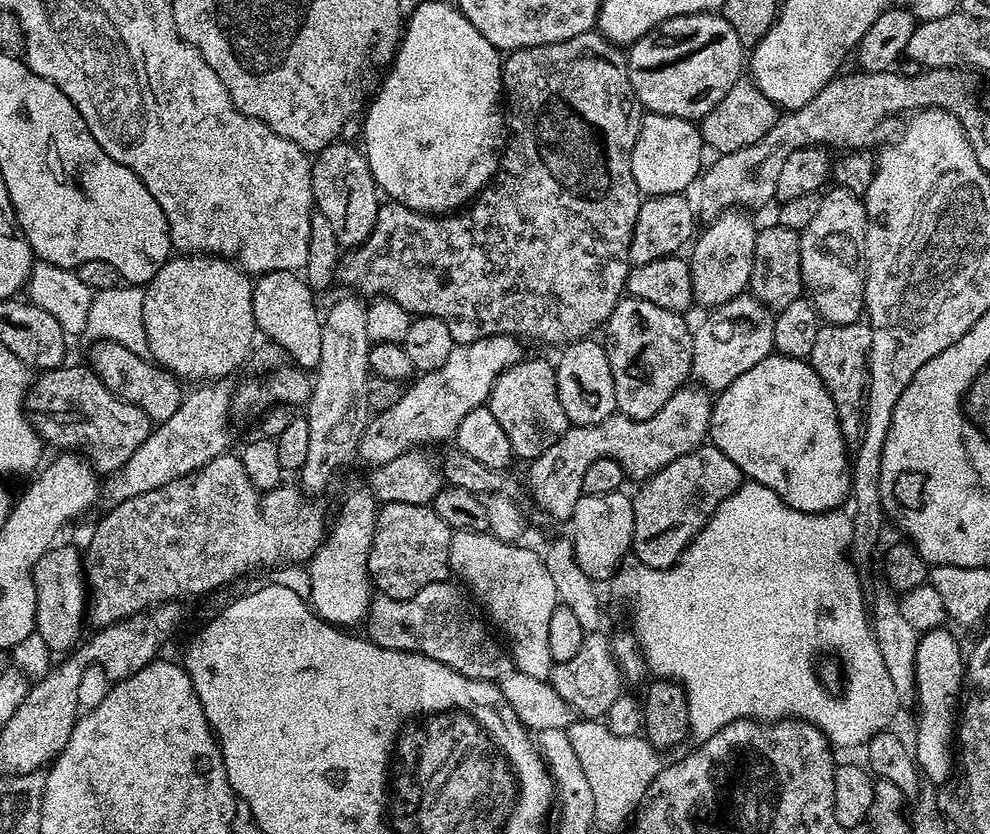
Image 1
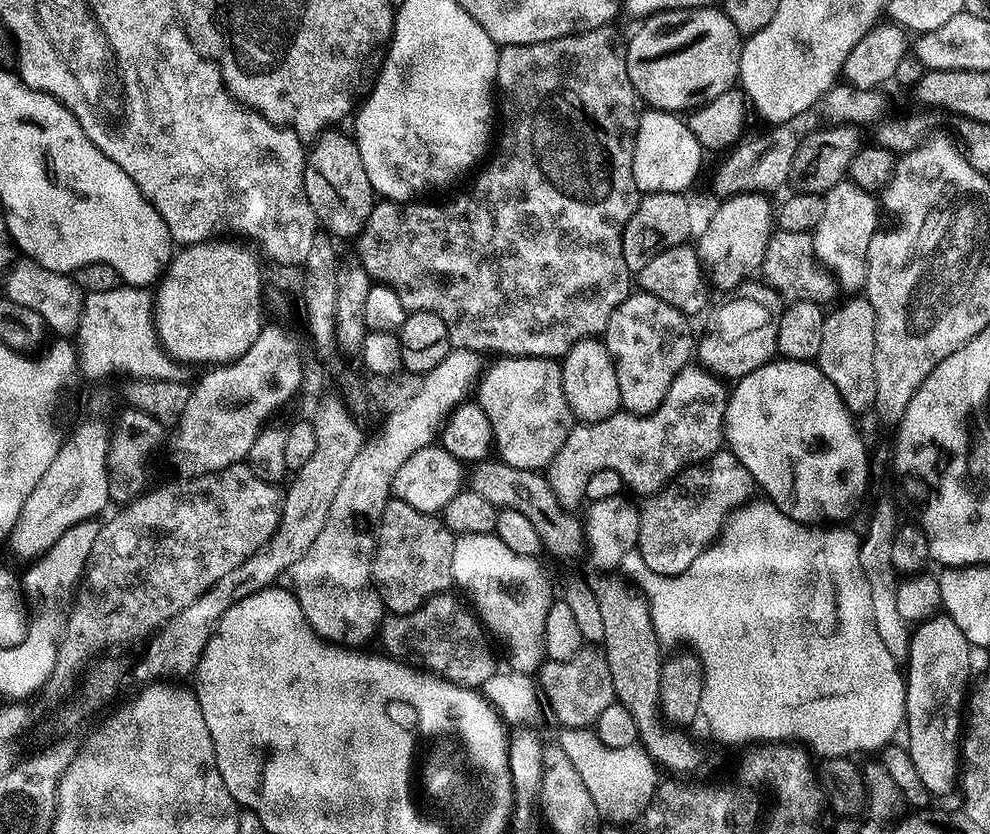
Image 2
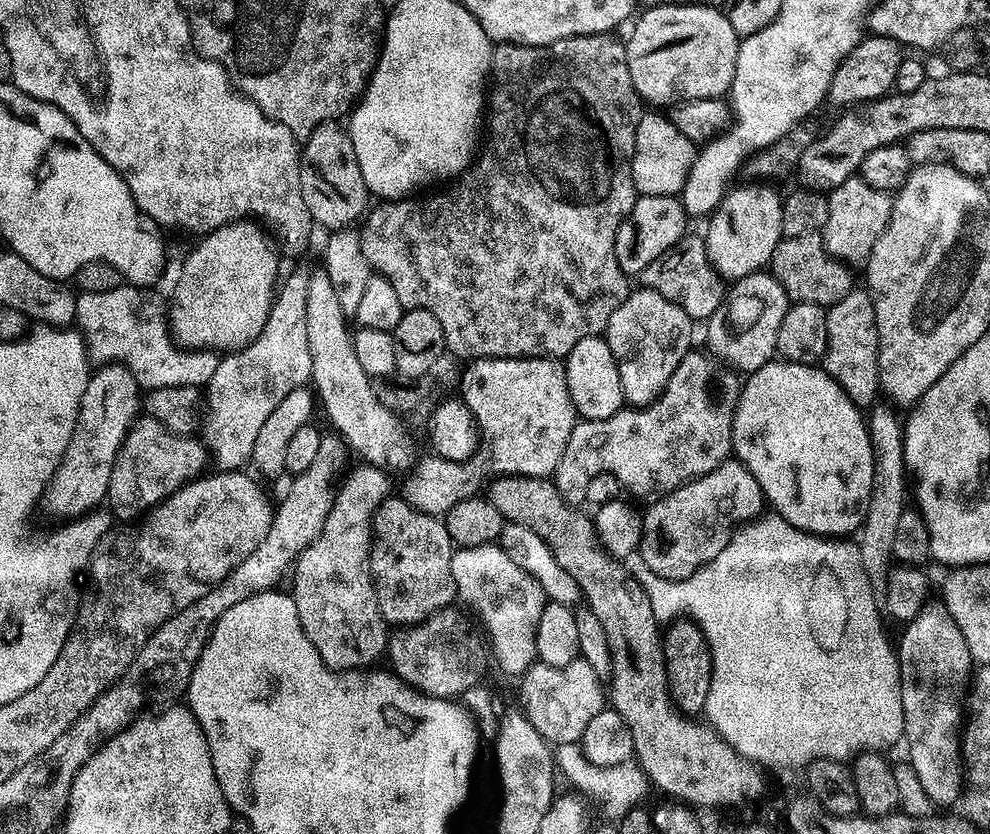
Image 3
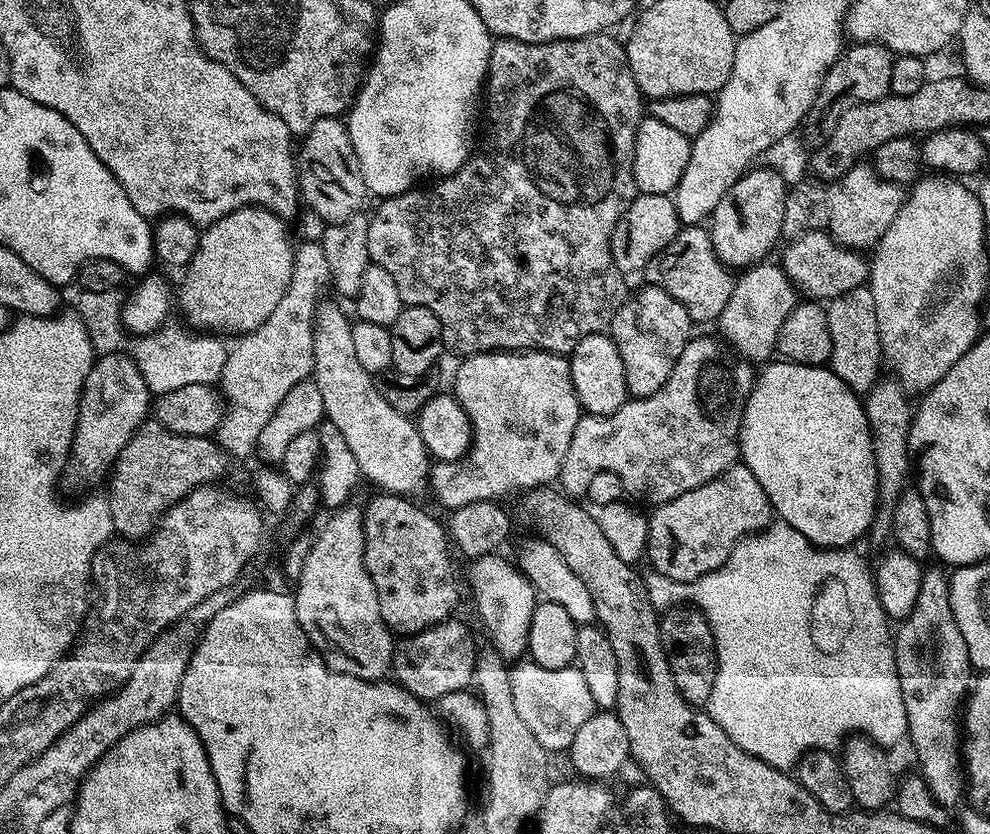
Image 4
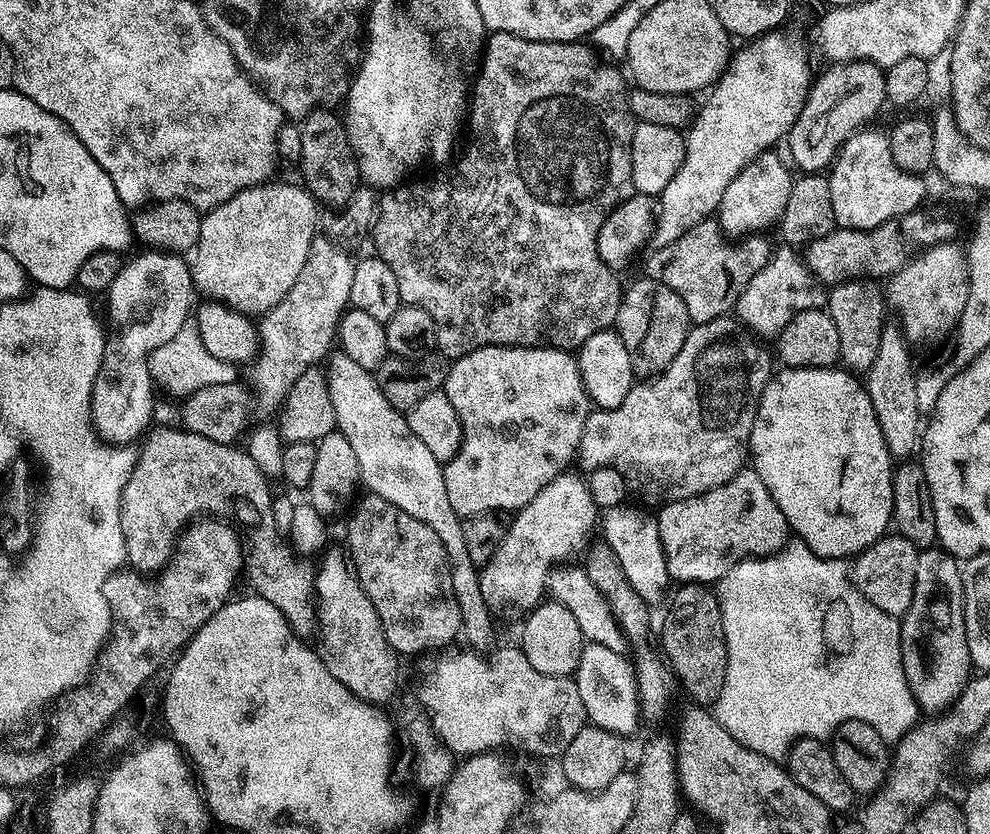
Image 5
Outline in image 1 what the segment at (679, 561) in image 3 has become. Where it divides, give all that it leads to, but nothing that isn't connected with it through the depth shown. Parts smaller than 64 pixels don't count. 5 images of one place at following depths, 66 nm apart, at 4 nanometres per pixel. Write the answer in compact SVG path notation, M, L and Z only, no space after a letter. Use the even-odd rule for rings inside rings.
M708 442L695 448L682 458L674 458L670 466L658 470L649 480L643 481L631 497L634 506L634 538L631 551L635 559L648 568L671 568L688 549L694 537L718 510L718 506L742 483L742 473L722 450Z

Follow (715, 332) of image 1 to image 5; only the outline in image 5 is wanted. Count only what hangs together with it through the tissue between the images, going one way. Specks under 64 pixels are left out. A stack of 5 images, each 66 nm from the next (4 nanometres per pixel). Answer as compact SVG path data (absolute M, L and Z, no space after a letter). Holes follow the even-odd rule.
M791 245L777 247L772 259L754 274L754 278L747 283L739 296L734 309L735 317L757 337L775 339L790 318L823 303L824 292L819 281L802 261L801 255L799 258L795 252L797 251Z

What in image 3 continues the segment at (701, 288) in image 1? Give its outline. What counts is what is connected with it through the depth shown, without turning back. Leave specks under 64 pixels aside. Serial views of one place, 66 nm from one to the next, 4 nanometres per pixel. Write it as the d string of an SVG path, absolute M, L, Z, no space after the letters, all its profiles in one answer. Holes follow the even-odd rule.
M748 182L745 188L725 191L716 211L707 221L704 248L712 269L725 282L735 282L767 269L776 243L782 239L782 196L760 182Z

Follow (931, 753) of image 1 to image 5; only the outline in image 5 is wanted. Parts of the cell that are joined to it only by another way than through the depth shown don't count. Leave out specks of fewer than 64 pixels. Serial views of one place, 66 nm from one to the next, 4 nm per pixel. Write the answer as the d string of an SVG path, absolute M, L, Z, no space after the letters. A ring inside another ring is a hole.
M938 546L919 551L917 569L915 571L914 598L900 620L900 645L902 646L902 670L906 674L906 682L910 694L916 699L916 707L924 714L944 714L951 709L953 702L962 694L962 690L967 686L970 677L974 672L974 665L970 658L970 646L966 642L966 622L964 614L964 587L961 586L961 565L957 557L949 555L948 552Z

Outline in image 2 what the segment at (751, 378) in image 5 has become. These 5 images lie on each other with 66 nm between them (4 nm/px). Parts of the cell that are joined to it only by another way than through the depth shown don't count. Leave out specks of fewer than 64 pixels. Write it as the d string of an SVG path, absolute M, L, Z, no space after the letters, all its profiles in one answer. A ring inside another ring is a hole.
M701 366L682 369L674 378L662 406L658 406L658 410L654 410L650 415L634 416L621 410L610 418L593 424L577 423L547 466L548 485L555 490L560 505L569 510L576 510L579 504L585 503L586 478L594 474L594 470L618 470L625 485L629 489L633 488L640 498L647 498L653 492L659 492L681 470L699 464L721 451L725 443L724 415L728 405L728 394L729 389L725 381L707 369Z

